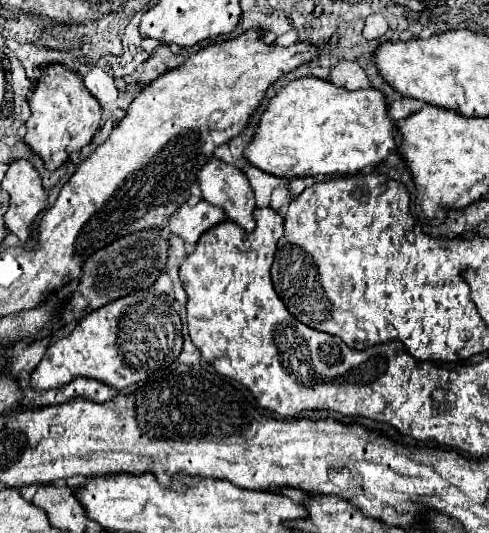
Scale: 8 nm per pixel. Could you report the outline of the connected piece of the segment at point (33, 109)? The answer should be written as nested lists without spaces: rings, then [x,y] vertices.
[[[58,63],[48,65],[42,71],[42,77],[38,79],[28,103],[30,119],[26,121],[28,133],[24,141],[44,159],[48,169],[58,169],[72,151],[80,151],[84,145],[88,145],[102,119],[102,107],[86,89],[82,79],[72,69]]]

